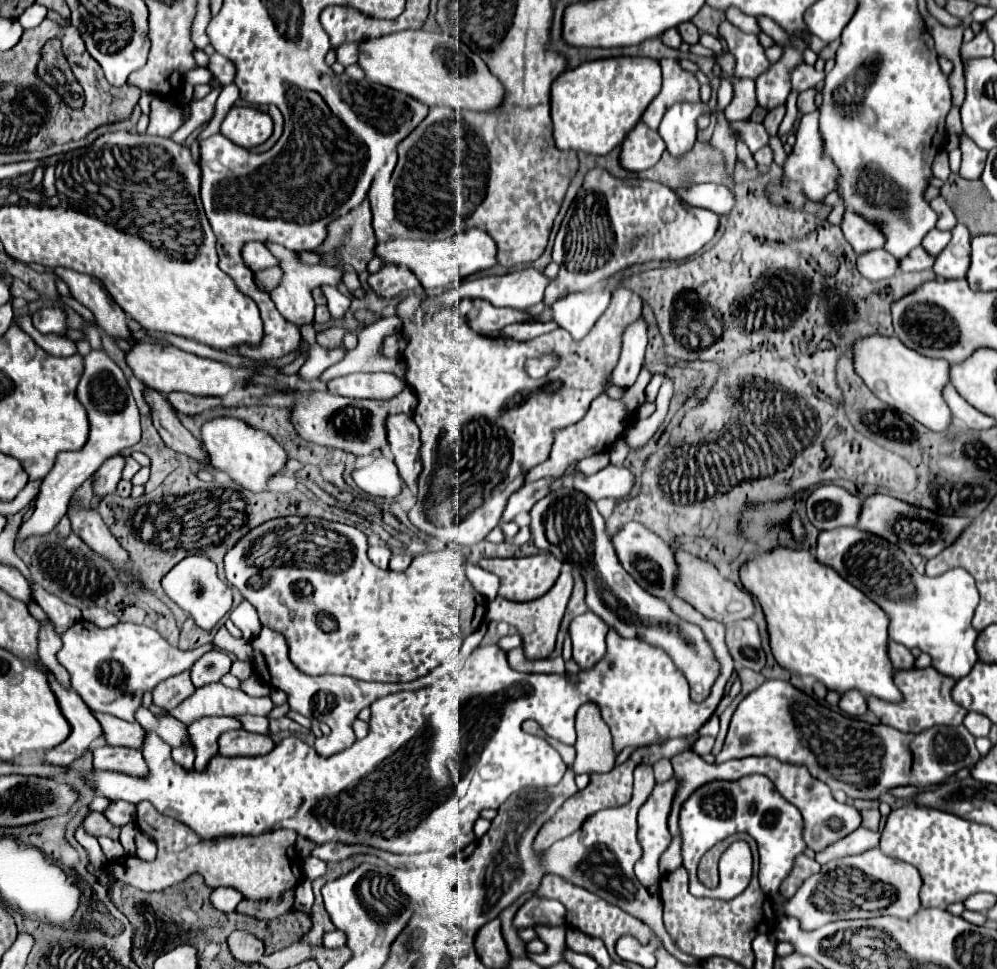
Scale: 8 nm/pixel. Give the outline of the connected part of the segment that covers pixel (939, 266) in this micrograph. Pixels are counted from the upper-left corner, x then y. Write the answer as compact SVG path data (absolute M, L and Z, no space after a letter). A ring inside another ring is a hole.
M957 224L951 230L953 238L947 248L937 256L933 272L937 278L965 278L969 270L969 254L971 254L971 234L963 224Z

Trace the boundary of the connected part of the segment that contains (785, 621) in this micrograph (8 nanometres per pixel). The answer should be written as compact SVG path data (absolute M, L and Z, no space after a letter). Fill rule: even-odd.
M773 548L771 552L763 552L763 554L757 554L753 556L751 560L747 560L741 568L739 568L739 578L741 578L741 584L743 588L753 594L765 614L765 620L767 620L767 632L769 632L769 646L771 646L771 652L775 656L775 660L787 668L787 670L793 670L797 674L803 674L803 676L813 676L817 678L819 682L823 682L829 690L837 690L837 692L845 692L845 690L859 690L863 696L877 696L881 700L889 700L889 702L899 702L901 700L901 692L897 690L897 686L893 684L893 666L891 666L891 660L887 656L887 626L889 626L889 618L887 614L877 606L873 604L861 590L857 590L855 586L851 586L849 582L845 582L831 566L825 566L821 562L817 562L809 550L797 550L797 548Z

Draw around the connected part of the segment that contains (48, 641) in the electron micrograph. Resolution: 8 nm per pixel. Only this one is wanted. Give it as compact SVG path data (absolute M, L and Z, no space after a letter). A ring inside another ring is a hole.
M45 618L39 624L41 624L41 634L37 636L37 640L39 640L39 658L57 676L57 680L63 686L69 686L69 674L67 674L67 670L55 658L55 654L61 648L61 636L55 632L55 628L53 628L49 618Z

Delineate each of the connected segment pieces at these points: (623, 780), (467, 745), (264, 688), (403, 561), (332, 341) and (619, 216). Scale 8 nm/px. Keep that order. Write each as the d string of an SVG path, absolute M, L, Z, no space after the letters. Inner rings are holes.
M629 758L627 762L615 766L615 768L613 768L611 772L607 772L607 774L593 774L593 772L591 772L591 774L589 774L589 784L587 784L587 788L585 788L585 790L579 790L575 796L571 796L569 800L565 800L565 804L555 812L555 816L549 818L549 820L541 826L541 830L539 830L537 836L535 836L535 846L533 846L535 852L543 854L553 842L564 839L569 836L569 834L573 834L575 830L579 830L581 824L583 824L589 816L593 816L595 812L599 812L599 810L603 810L603 808L613 808L613 806L627 804L629 798L631 798L631 792L633 792L633 770L635 770L635 766L637 766L637 764Z
M677 596L669 600L669 606L679 618L701 626L715 658L721 662L721 676L717 678L711 696L701 704L689 698L689 684L685 676L675 668L663 650L653 648L639 638L621 638L615 630L609 630L607 634L611 640L607 642L605 658L601 658L603 662L577 674L521 674L509 668L507 654L499 646L477 646L457 674L443 676L435 684L415 692L397 692L375 700L371 704L369 736L355 740L349 748L329 758L319 756L315 748L307 746L301 738L287 736L265 756L227 758L215 754L207 768L197 772L175 764L169 754L171 746L151 730L145 730L141 748L149 766L149 774L145 778L109 770L89 770L83 772L83 780L107 800L125 800L131 804L147 800L159 810L159 814L187 824L205 840L237 834L257 836L263 832L289 828L317 844L367 844L395 854L409 854L409 844L417 844L417 852L441 850L447 854L463 852L463 856L471 856L477 846L473 824L483 808L499 808L513 792L527 786L555 786L565 774L563 760L547 744L547 740L529 736L521 730L521 724L527 718L535 718L549 738L575 742L575 714L583 704L593 702L599 706L602 718L611 729L615 752L621 752L627 746L647 746L657 738L689 736L711 718L733 674L733 660L725 648L725 626L703 618L703 614Z
M251 676L251 678L247 678L247 680L241 682L241 690L247 692L249 696L269 696L271 686L263 684L257 676Z
M397 554L397 556L393 556L393 558L391 558L389 568L391 568L391 570L395 570L395 572L401 572L401 570L405 570L405 568L411 564L411 560L413 560L413 556L411 556L411 554Z
M337 328L337 333L330 333L330 331L322 331L320 335L316 335L316 340L319 345L333 349L337 348L343 340L344 329Z
M593 168L585 180L583 186L573 200L561 230L557 232L555 246L553 246L553 262L559 264L559 274L553 278L553 282L545 290L543 304L549 308L557 298L571 292L583 292L607 278L611 278L615 272L625 270L635 264L643 264L649 260L681 260L687 256L693 256L699 252L717 232L719 218L711 210L703 208L691 208L685 206L679 196L657 182L649 180L619 180L613 178L603 168Z

